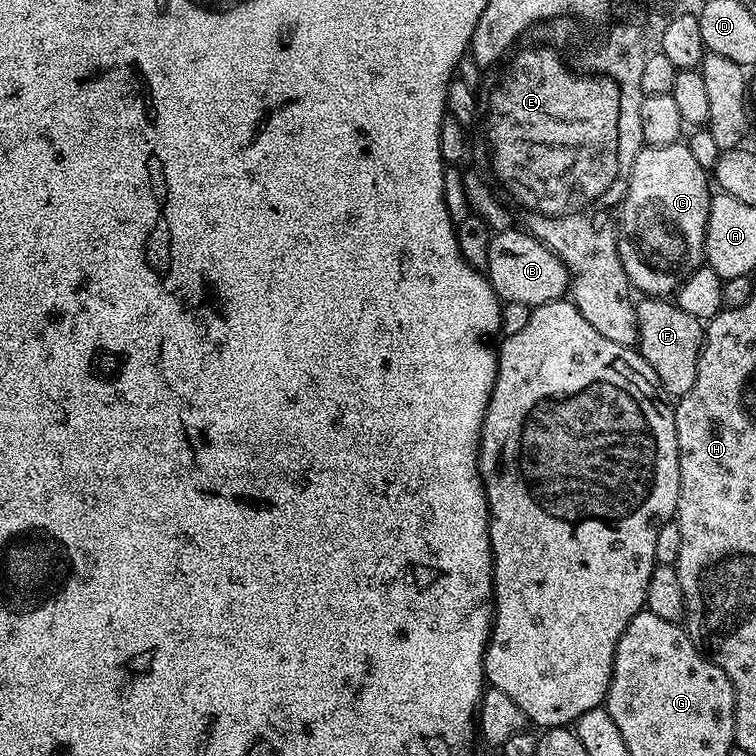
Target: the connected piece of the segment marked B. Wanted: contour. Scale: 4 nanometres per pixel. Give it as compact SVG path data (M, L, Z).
M516 226L493 235L486 275L501 301L522 302L532 309L539 304L565 299L570 288L568 268L560 257L553 254L541 240Z

